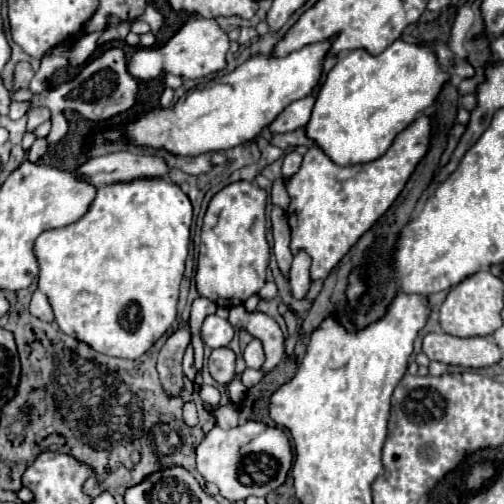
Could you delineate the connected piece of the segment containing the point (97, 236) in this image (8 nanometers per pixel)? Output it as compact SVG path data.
M137 178L97 188L95 200L77 222L45 230L35 240L39 290L49 298L59 328L107 356L139 358L145 354L175 322L191 218L193 206L175 182L169 178Z

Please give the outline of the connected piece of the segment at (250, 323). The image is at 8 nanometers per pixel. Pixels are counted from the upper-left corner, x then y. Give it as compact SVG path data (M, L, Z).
M233 306L229 310L229 322L235 328L249 330L255 338L263 342L265 356L267 356L263 364L265 372L273 370L285 358L285 336L279 324L271 316L261 312L247 312L243 306Z

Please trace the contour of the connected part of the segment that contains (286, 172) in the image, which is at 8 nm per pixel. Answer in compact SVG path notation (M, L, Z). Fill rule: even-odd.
M299 152L287 154L283 160L283 178L289 178L291 174L295 174L301 168L301 162L303 162L303 156Z

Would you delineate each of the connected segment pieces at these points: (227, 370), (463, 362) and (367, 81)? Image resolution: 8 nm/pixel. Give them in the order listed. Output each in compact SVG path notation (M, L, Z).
M217 348L209 356L211 376L219 384L227 384L235 378L235 352L231 348Z
M427 334L423 338L423 352L429 360L455 364L465 368L483 368L497 364L503 356L501 348L489 336L457 338L451 334Z
M395 40L379 56L353 50L337 60L317 92L305 134L335 164L355 166L381 158L395 134L433 104L449 76L439 68L435 54L417 44Z

